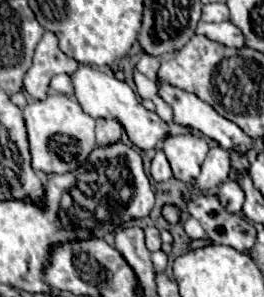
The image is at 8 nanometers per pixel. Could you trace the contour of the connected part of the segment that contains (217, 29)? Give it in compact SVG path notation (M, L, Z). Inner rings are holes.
M199 22L197 34L203 34L203 36L207 36L209 40L221 42L221 44L225 44L225 46L243 48L243 36L241 36L241 32L239 32L231 22L221 22L221 24Z

